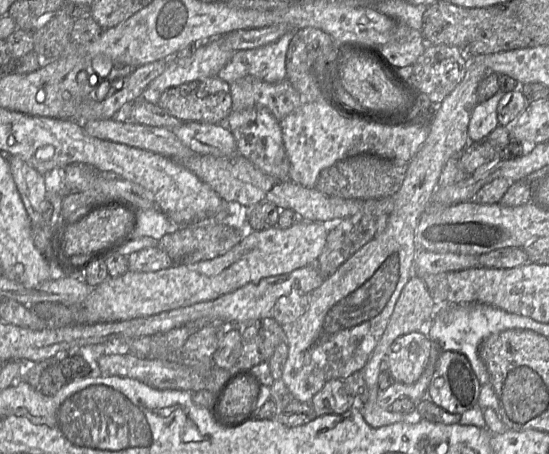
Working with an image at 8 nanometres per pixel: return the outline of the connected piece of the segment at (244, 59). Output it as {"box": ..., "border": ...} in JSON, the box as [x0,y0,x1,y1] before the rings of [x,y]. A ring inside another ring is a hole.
{"box":[218,32,292,84],"border":[[[292,32],[274,43],[246,50],[237,50],[218,77],[228,84],[253,76],[268,83],[277,83],[287,78],[286,55]]]}

